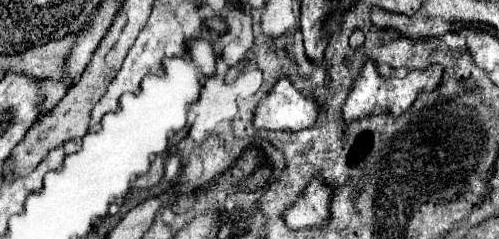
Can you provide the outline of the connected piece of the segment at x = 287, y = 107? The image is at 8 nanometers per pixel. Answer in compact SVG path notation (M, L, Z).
M283 74L269 94L259 102L253 114L253 128L257 130L305 130L313 128L321 106L317 98L305 96L297 90L289 76Z

